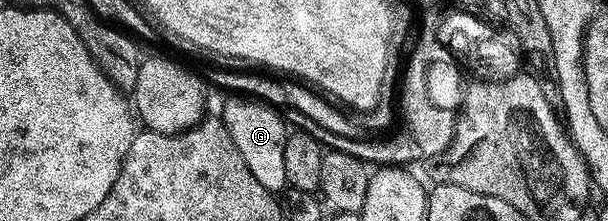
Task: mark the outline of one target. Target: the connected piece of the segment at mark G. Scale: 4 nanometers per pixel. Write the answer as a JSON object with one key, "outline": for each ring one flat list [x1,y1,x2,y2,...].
{"outline":[[233,94,229,98,222,106,219,118,224,122,227,134,231,134,231,142,235,142,239,154,243,154,243,162,247,162,251,174,255,174,255,179,267,191,274,194,284,193,287,187,287,170,283,163,283,146,287,135,286,117,278,109,256,98,246,98,241,94]]}

